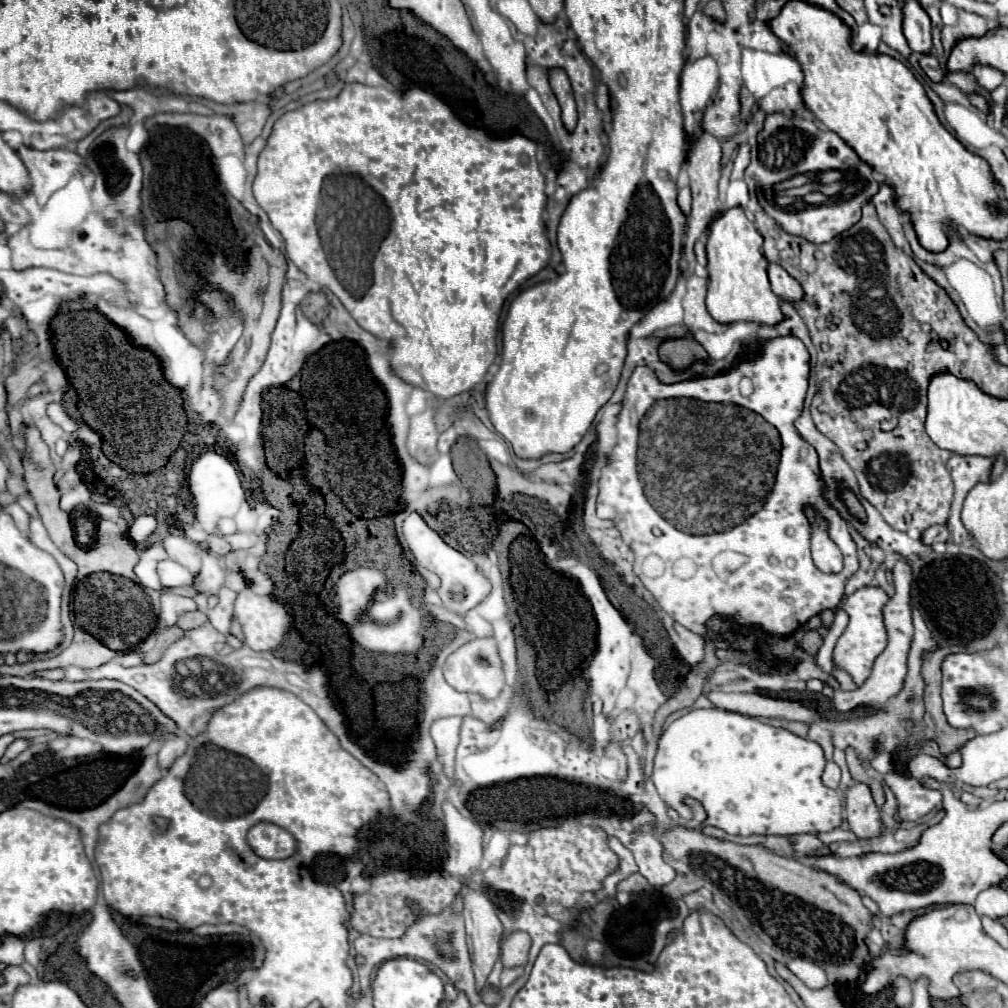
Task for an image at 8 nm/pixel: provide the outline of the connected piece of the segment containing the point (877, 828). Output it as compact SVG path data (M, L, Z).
M855 784L847 790L845 814L847 814L851 832L861 840L875 838L883 832L881 814L877 804L873 802L873 796L867 784Z

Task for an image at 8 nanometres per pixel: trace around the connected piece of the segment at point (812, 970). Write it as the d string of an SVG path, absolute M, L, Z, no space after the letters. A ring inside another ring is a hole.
M795 958L789 962L789 970L811 990L821 990L827 984L827 976L825 970L817 964L811 964L803 958Z

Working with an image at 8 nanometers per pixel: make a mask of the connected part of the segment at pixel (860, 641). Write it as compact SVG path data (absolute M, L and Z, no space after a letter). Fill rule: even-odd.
M861 588L857 590L855 594L851 594L845 604L843 604L843 610L847 612L849 616L849 624L845 628L845 632L839 636L837 644L835 644L835 650L833 650L833 660L843 666L845 672L849 672L849 676L853 678L853 682L857 686L861 686L869 676L871 676L871 670L873 670L873 662L875 658L885 650L887 646L887 634L885 634L885 626L883 626L883 614L881 614L881 608L883 604L887 602L887 594L881 590L881 588Z

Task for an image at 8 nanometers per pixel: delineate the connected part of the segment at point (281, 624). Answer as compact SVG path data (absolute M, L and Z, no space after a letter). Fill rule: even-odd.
M249 588L239 592L233 618L241 624L245 644L255 652L275 650L291 626L287 610L269 596L257 596Z

